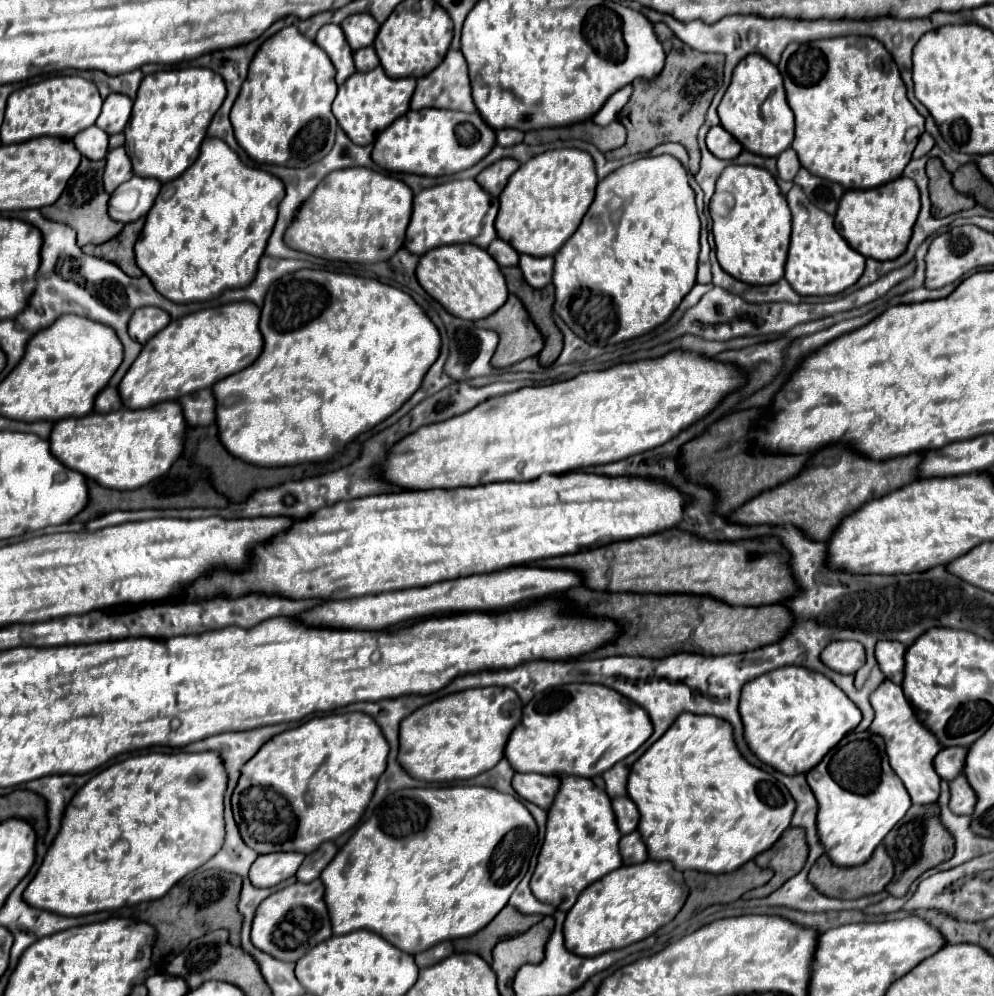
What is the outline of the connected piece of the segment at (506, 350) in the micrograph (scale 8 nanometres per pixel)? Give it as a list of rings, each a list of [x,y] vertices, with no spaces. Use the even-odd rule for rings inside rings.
[[[510,294],[508,300],[506,300],[506,304],[504,304],[502,308],[498,308],[492,316],[488,316],[488,318],[484,318],[484,320],[478,320],[476,324],[478,324],[478,328],[494,330],[494,332],[498,332],[498,336],[500,336],[500,344],[498,344],[494,356],[492,356],[492,366],[494,366],[494,368],[508,368],[508,366],[512,366],[512,364],[516,364],[516,362],[520,362],[520,360],[524,360],[524,358],[538,356],[538,354],[542,352],[542,348],[544,348],[544,338],[542,338],[542,334],[538,332],[536,324],[534,324],[532,318],[528,316],[524,304],[522,304],[522,302],[518,300],[518,296],[514,296],[514,294]]]

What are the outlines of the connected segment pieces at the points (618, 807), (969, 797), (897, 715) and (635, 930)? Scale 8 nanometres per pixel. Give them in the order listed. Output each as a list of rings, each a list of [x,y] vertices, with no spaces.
[[[620,796],[612,800],[612,808],[616,814],[616,822],[618,822],[618,830],[622,834],[630,834],[638,828],[640,822],[640,812],[636,808],[636,804],[628,798],[628,796]]]
[[[958,776],[950,782],[950,810],[954,814],[972,814],[976,804],[976,794],[970,788],[966,776]]]
[[[884,680],[872,692],[870,702],[876,712],[874,722],[870,724],[870,730],[884,738],[890,766],[904,782],[904,786],[912,798],[912,804],[936,802],[938,794],[940,794],[940,776],[934,770],[934,756],[942,750],[942,744],[938,744],[938,738],[926,726],[920,724],[920,720],[914,714],[912,704],[904,696],[902,686],[894,684],[892,680]]]
[[[646,860],[636,866],[622,866],[610,872],[610,876],[604,876],[602,880],[590,884],[590,888],[586,888],[586,892],[582,892],[582,896],[578,898],[578,904],[570,908],[564,922],[566,948],[578,956],[598,956],[602,952],[640,942],[652,936],[658,928],[666,926],[680,912],[680,908],[686,902],[686,896],[688,896],[688,886],[684,884],[682,872],[674,870],[674,866],[666,860],[664,862]]]

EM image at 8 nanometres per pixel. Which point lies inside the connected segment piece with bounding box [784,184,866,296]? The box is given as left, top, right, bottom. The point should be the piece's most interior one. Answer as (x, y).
(820, 263)

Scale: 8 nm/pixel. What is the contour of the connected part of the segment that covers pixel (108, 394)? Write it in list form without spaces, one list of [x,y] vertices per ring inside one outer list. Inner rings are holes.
[[[112,386],[104,388],[96,398],[96,412],[112,412],[120,408],[122,408],[122,398],[118,396],[118,390]]]

